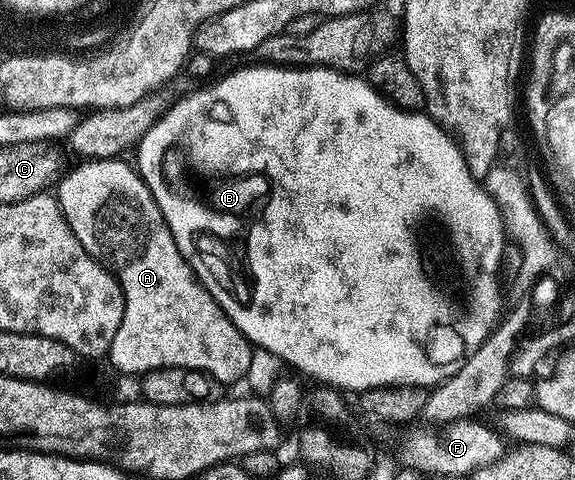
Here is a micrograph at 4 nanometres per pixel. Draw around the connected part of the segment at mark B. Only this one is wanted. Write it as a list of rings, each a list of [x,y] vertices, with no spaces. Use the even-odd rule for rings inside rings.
[[[256,66],[260,68],[240,68],[237,72],[232,72],[229,76],[221,78],[217,84],[212,84],[209,88],[200,88],[197,92],[189,91],[181,95],[175,104],[170,105],[163,112],[154,126],[146,130],[146,134],[140,139],[138,147],[135,149],[135,167],[140,173],[140,177],[146,182],[178,250],[186,258],[186,262],[196,271],[196,277],[206,286],[206,290],[222,306],[222,310],[238,326],[240,333],[245,336],[248,343],[270,350],[270,354],[278,354],[278,358],[283,360],[289,369],[297,368],[300,372],[305,372],[308,376],[313,376],[314,381],[321,385],[331,385],[335,389],[347,390],[349,388],[353,394],[365,392],[368,388],[381,388],[387,384],[419,384],[421,386],[435,386],[449,375],[450,370],[465,359],[466,354],[471,354],[496,326],[500,312],[500,284],[498,273],[500,270],[500,259],[504,253],[506,237],[504,235],[504,223],[500,218],[500,211],[494,206],[488,193],[483,187],[468,173],[468,167],[464,162],[464,156],[460,153],[460,147],[455,140],[423,111],[405,112],[402,108],[397,108],[390,100],[385,100],[367,79],[356,74],[345,74],[336,72],[332,68],[281,68],[279,66]]]

